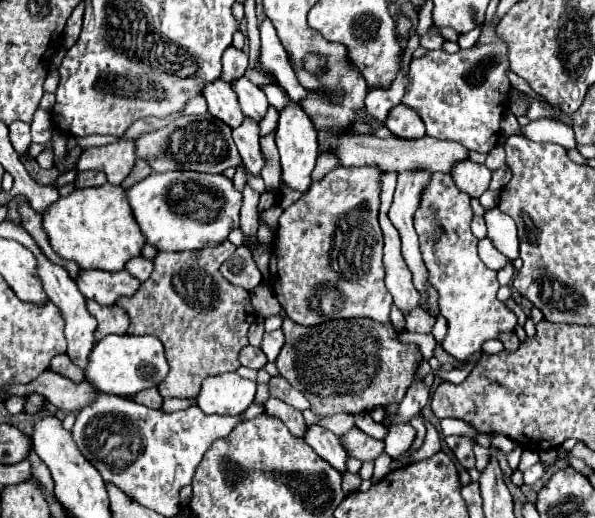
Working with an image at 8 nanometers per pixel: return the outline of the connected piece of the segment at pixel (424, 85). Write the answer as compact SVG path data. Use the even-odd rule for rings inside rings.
M498 16L492 18L492 24L482 24L482 32L478 42L468 48L460 50L456 54L446 54L442 50L426 52L422 58L414 58L410 62L410 82L406 84L406 94L402 98L402 104L412 108L420 114L428 136L436 140L454 140L464 144L468 150L488 154L500 136L500 118L508 110L508 98L510 98L510 80L508 80L508 44L500 40L496 34Z

